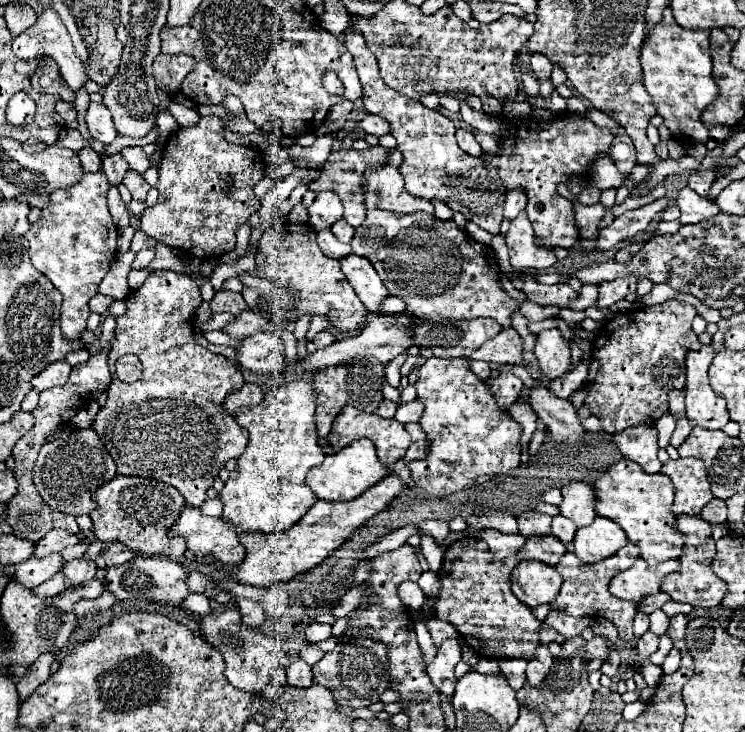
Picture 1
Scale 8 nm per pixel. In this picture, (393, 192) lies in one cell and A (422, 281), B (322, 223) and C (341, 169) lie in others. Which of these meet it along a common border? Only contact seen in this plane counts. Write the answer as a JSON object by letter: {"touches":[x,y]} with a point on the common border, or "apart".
{"A":{"touches":[401,213]},"B":"apart","C":{"touches":[364,183]}}

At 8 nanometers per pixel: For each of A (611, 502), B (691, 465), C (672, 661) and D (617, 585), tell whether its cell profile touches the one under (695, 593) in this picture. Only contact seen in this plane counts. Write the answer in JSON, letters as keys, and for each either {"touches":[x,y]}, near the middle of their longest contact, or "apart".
{"A":{"touches":[679,533]},"B":{"touches":[688,515]},"C":"apart","D":{"touches":[669,574]}}

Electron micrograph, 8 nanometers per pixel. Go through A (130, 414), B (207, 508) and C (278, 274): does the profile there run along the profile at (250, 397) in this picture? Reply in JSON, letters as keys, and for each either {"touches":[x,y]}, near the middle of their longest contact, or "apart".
{"A":{"touches":[225,400]},"B":"apart","C":"apart"}

